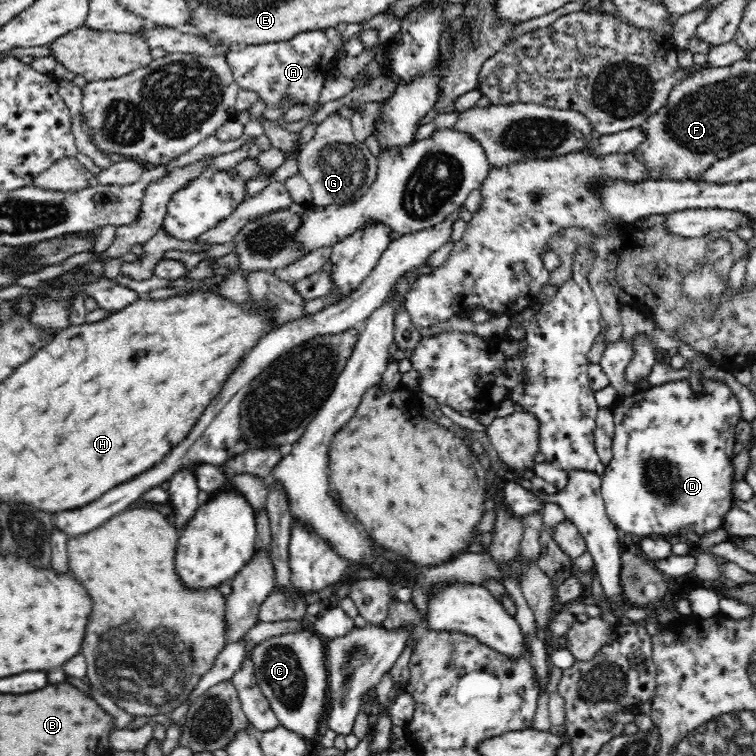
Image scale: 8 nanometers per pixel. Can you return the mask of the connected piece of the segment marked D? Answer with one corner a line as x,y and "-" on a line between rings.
700,376
699,381
706,390
706,394
699,397
696,397
696,394
690,389
690,381
687,378
682,378
682,380
651,386
645,392
638,390
630,397
617,397
616,402
612,404
615,434
612,443
612,458
608,460
601,475
601,495
608,518
616,525
616,528
620,528
624,532
630,532
630,534
637,534
640,537
662,534
664,536
670,535
674,540
685,540
687,532
698,534
701,537
723,527
726,513
732,508
734,500
733,485
738,482
733,463
733,458
736,456
736,454
733,455
733,448
737,443
735,438
736,422
741,417
740,403
726,382
705,378
705,376

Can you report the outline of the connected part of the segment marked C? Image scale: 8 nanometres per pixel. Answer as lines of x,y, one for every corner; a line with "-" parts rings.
306,626
293,633
274,636
254,646
250,652
254,677
268,700
280,725
320,747
328,714
328,667
326,667
326,638

